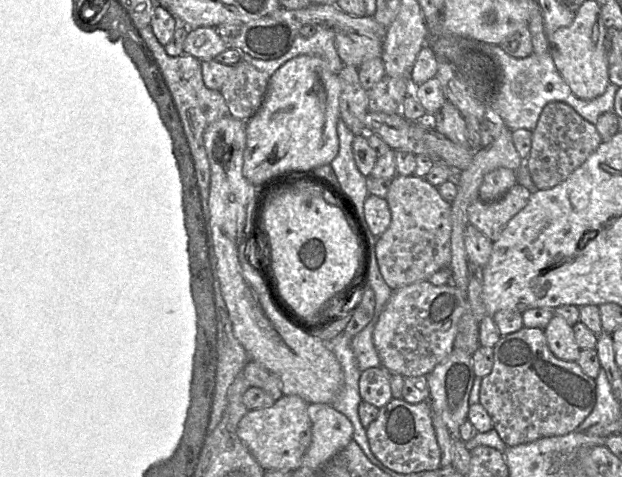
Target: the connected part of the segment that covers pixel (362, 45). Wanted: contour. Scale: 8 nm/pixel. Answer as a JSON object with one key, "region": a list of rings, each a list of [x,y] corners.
{"region":[[[335,31],[335,47],[343,64],[359,68],[362,63],[382,56],[383,42],[352,32]]]}

